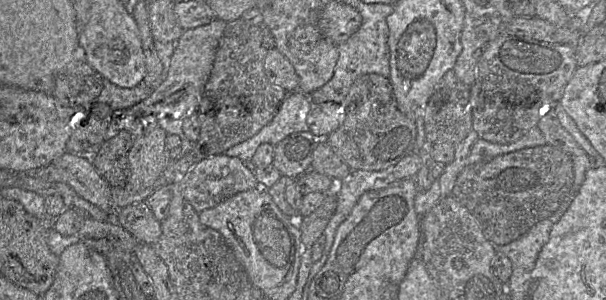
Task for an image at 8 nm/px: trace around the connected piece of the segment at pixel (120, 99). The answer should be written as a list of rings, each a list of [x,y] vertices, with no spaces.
[[[103,78],[103,88],[96,101],[104,101],[111,110],[124,110],[146,99],[153,90],[142,82],[132,88],[122,88]]]

